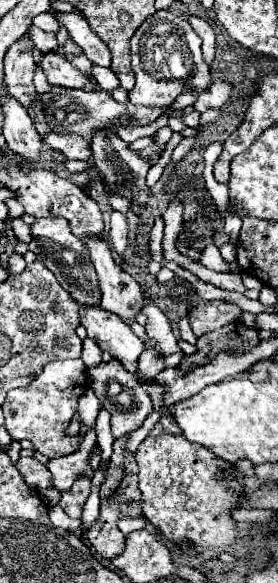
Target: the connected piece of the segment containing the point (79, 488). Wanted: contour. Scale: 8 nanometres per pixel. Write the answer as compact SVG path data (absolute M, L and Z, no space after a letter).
M81 477L81 479L75 481L75 485L73 485L73 489L69 493L61 493L61 503L59 505L69 517L79 519L89 493L91 493L91 479Z

